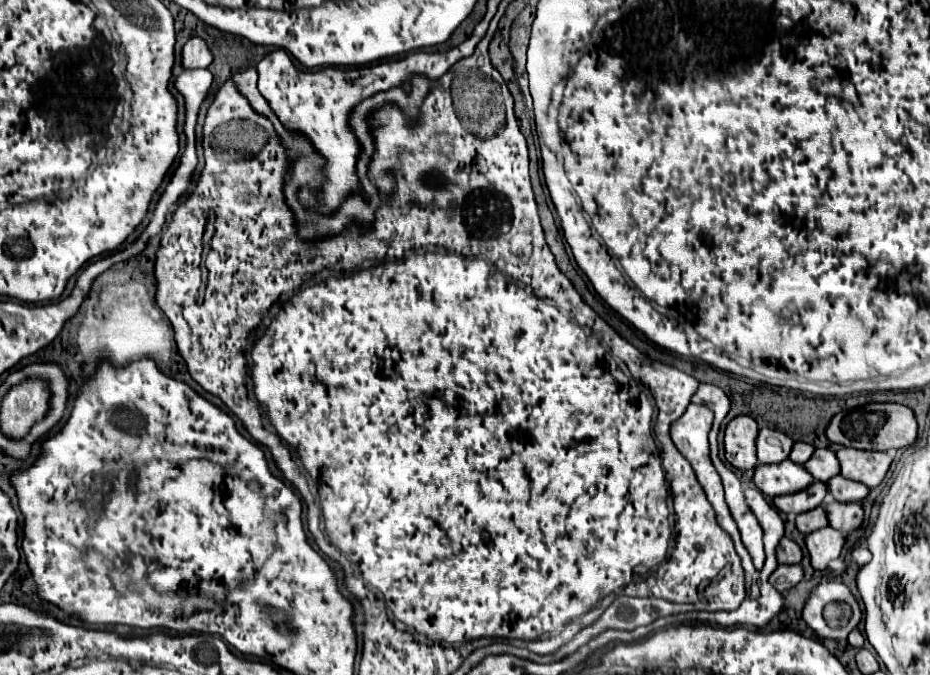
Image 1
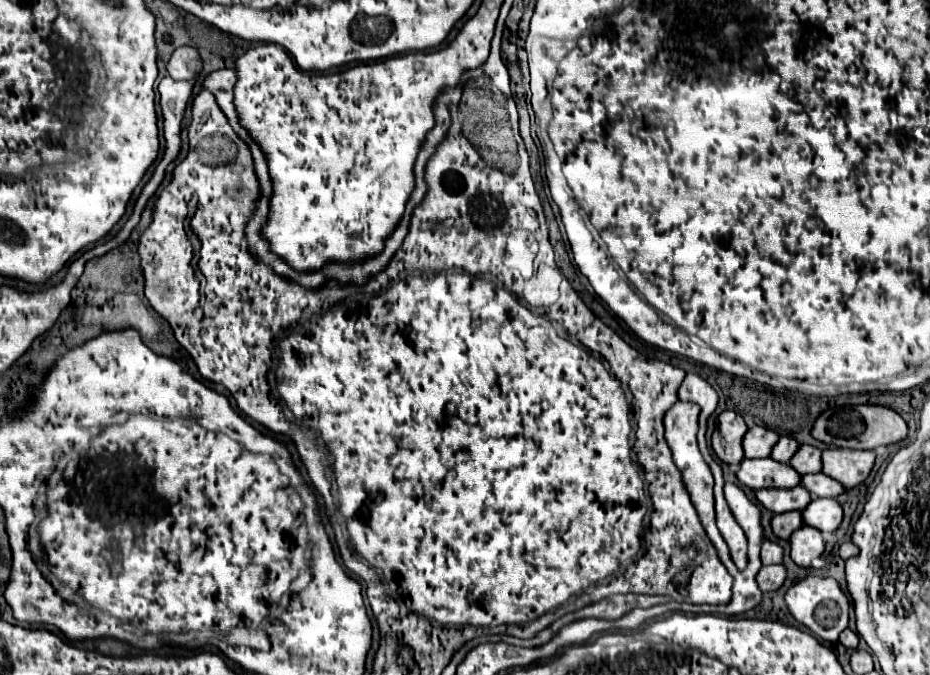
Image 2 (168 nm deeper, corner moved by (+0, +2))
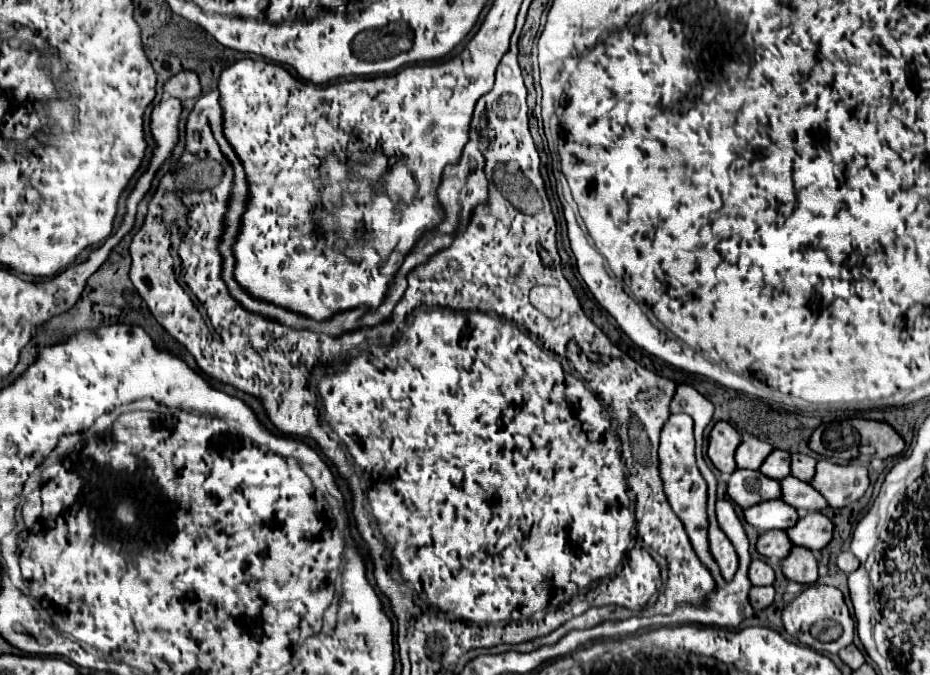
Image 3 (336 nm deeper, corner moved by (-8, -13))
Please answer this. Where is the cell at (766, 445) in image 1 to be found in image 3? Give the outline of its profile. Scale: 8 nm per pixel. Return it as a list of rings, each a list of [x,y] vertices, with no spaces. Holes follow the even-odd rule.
[[[743,434],[741,444],[735,452],[735,460],[737,460],[737,468],[749,468],[749,470],[759,470],[763,460],[773,452],[773,446],[751,436],[751,434]]]

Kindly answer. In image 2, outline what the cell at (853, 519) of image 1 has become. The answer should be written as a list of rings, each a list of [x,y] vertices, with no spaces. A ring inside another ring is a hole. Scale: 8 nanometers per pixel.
[[[813,499],[807,509],[801,511],[803,525],[809,525],[813,529],[819,529],[821,533],[833,533],[841,519],[843,519],[843,509],[835,499]]]

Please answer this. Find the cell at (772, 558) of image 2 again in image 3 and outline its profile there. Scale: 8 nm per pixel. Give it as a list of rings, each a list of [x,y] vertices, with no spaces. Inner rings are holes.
[[[753,560],[751,562],[749,576],[751,576],[753,586],[771,586],[775,582],[775,570],[763,560]]]

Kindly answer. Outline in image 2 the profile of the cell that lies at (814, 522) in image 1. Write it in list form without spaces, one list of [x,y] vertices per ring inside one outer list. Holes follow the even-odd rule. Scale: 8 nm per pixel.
[[[789,511],[789,513],[781,513],[781,515],[773,515],[771,519],[771,529],[773,535],[779,539],[789,539],[793,531],[797,531],[803,525],[801,521],[801,513],[799,511]]]

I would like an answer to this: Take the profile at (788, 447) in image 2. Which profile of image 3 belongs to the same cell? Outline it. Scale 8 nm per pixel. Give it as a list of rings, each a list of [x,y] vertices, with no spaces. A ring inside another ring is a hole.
[[[773,450],[771,456],[767,456],[767,460],[763,462],[761,472],[775,480],[787,478],[791,474],[791,454],[785,450]]]

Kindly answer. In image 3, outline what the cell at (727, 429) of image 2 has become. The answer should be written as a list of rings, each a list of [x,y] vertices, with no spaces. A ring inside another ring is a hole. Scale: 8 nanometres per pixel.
[[[717,422],[709,436],[709,458],[721,474],[733,474],[737,470],[735,450],[741,444],[739,432],[729,422]]]

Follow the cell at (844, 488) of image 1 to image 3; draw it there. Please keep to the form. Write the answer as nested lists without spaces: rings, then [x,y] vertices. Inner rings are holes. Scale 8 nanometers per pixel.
[[[787,476],[785,480],[781,480],[781,488],[781,498],[797,510],[823,510],[829,506],[827,500],[809,482],[801,482],[795,476]]]

